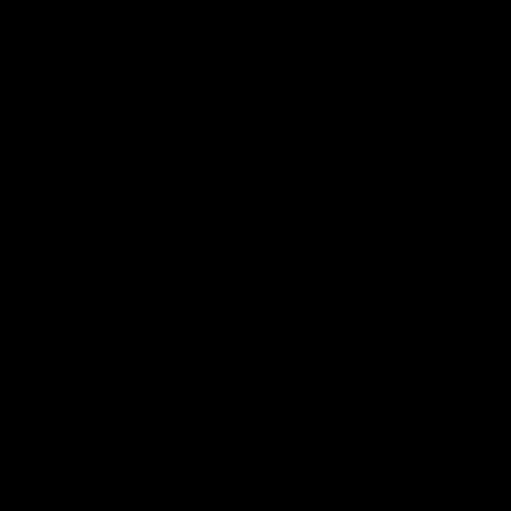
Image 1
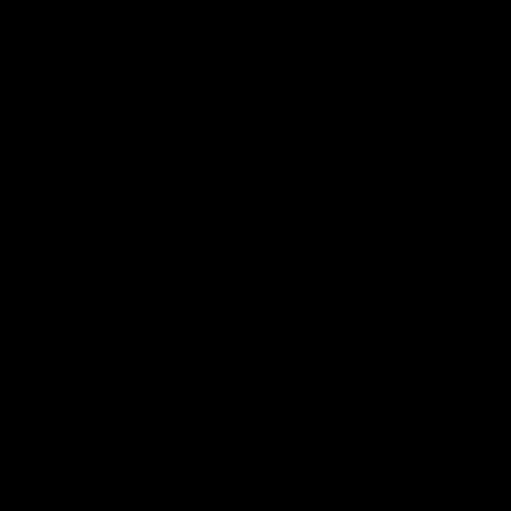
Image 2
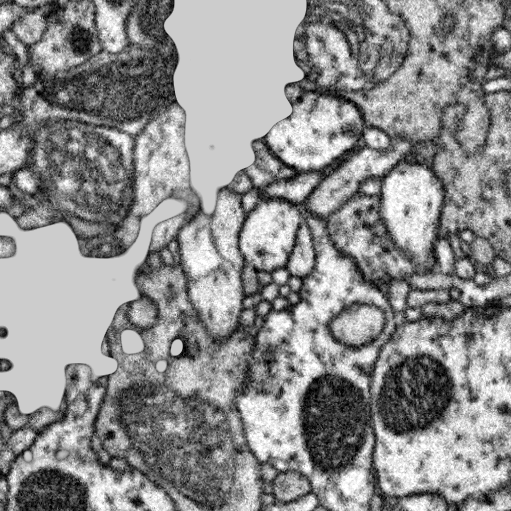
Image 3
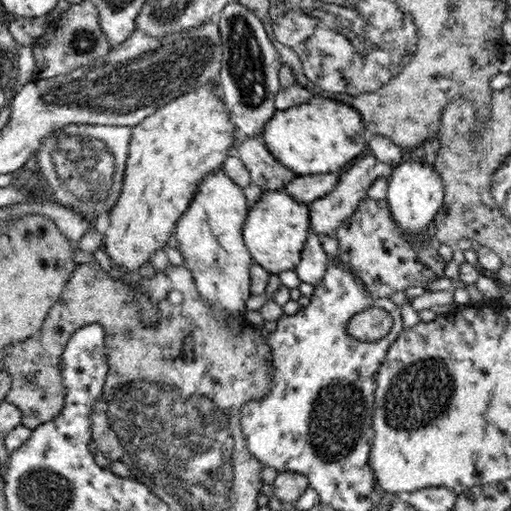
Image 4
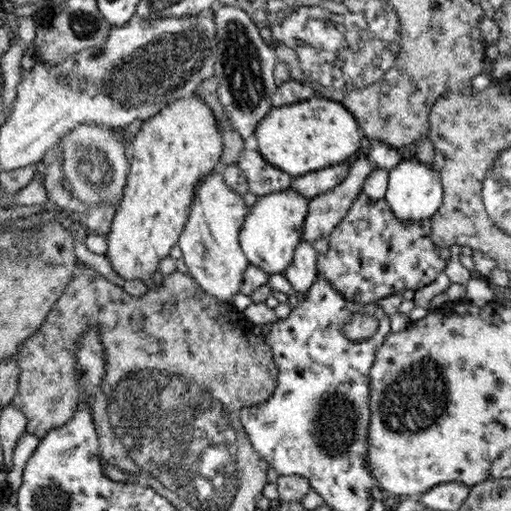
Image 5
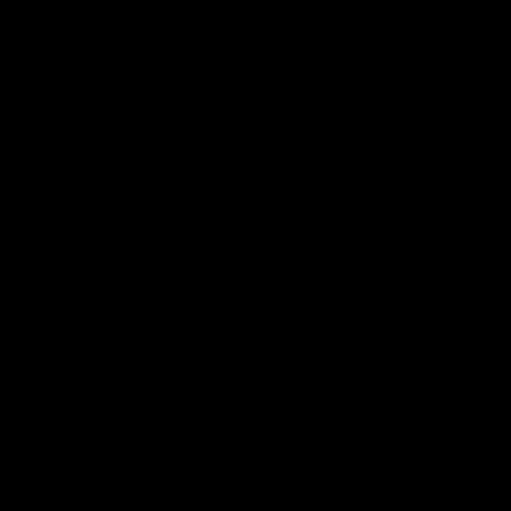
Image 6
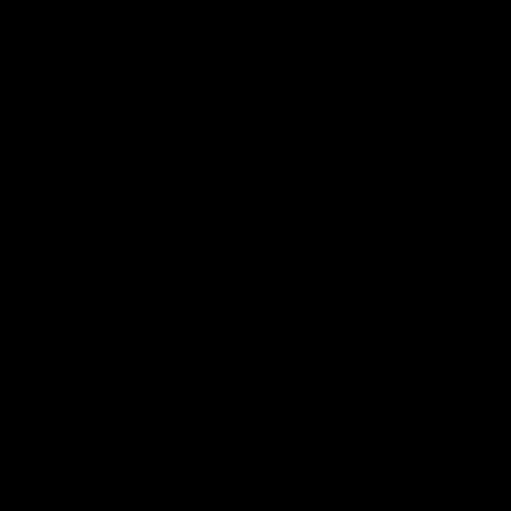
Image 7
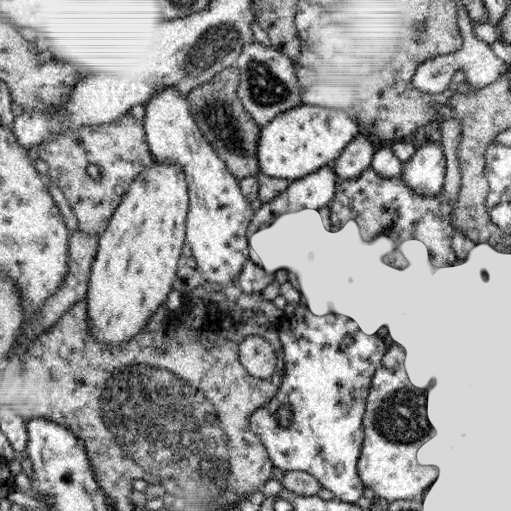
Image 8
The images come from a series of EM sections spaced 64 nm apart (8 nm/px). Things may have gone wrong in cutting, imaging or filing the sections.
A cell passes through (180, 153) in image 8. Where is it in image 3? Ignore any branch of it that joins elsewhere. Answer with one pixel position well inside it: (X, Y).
(209, 246)

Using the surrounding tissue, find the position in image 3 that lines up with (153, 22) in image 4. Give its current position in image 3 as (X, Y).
(149, 27)

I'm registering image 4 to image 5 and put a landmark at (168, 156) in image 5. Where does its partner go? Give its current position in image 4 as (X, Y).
(169, 147)

